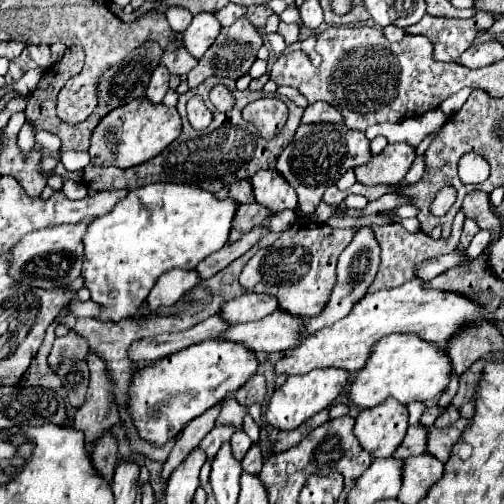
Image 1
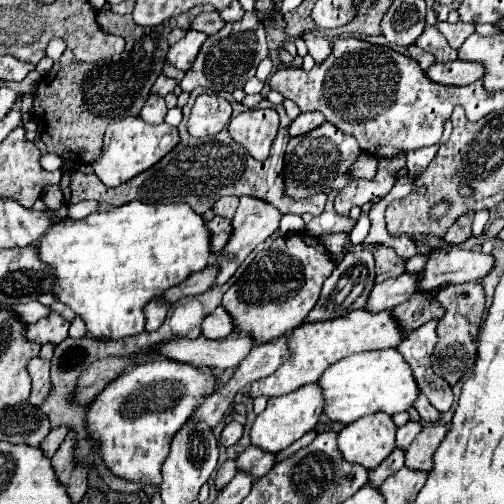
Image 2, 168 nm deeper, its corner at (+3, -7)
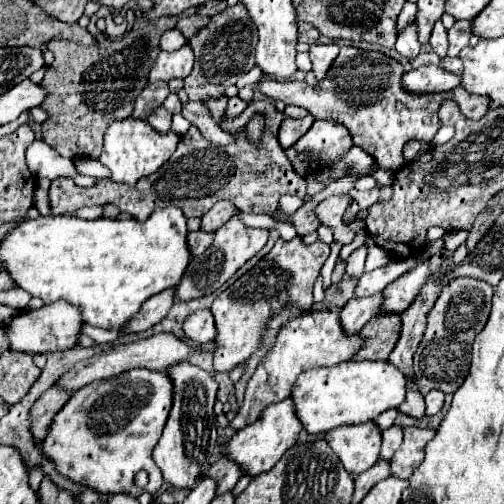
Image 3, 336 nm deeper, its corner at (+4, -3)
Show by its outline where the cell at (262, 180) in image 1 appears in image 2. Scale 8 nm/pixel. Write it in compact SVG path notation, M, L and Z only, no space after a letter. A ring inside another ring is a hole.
M241 196L241 204L233 216L233 236L229 238L229 244L225 246L225 252L221 252L221 256L215 256L215 262L213 264L221 264L221 272L217 276L217 284L215 286L221 286L225 284L233 274L235 270L241 266L241 262L253 252L253 248L261 242L265 242L273 232L279 230L279 220L281 220L281 212L277 212L277 208L261 198L255 198L255 196Z

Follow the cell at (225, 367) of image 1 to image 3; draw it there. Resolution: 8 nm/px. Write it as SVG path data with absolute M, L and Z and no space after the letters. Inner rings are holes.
M142 368L142 370L122 372L108 380L92 382L74 392L70 400L62 406L62 410L54 416L46 438L42 440L40 448L42 456L54 462L58 474L76 484L88 486L96 492L128 494L132 498L138 498L142 492L154 494L164 484L164 478L160 468L152 460L152 448L156 446L156 440L164 430L170 406L172 406L172 382L168 380L168 376L164 376L164 372L152 372ZM140 470L148 472L148 484L144 488L138 488L134 484L134 476Z

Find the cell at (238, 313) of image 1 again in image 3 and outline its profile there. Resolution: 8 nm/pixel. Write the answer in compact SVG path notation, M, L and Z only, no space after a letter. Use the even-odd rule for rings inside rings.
M198 310L198 312L190 314L184 320L182 330L194 344L212 342L214 336L216 336L216 326L214 326L214 320L212 320L212 312L210 310Z

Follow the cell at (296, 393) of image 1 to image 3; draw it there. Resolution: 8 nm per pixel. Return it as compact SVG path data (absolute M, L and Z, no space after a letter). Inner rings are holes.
M286 398L280 404L270 404L254 424L250 424L244 430L238 430L226 444L222 444L222 456L234 462L244 474L256 478L276 466L282 454L296 444L300 430L302 428L300 428L300 422L296 420L292 400Z

